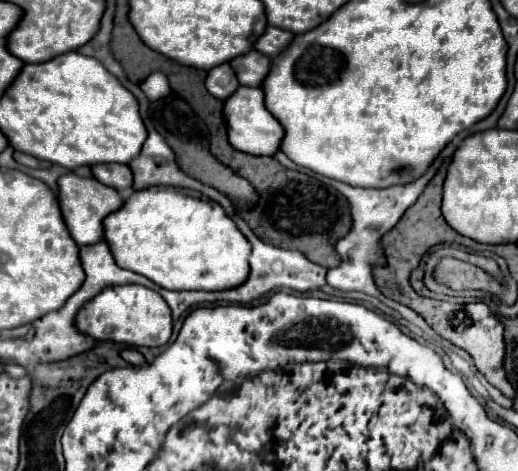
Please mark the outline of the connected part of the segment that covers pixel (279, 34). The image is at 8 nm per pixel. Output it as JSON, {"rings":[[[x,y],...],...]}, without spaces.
{"rings":[[[267,26],[265,32],[255,40],[255,50],[267,56],[277,56],[291,42],[291,38],[293,38],[291,32],[285,32],[283,28]]]}

